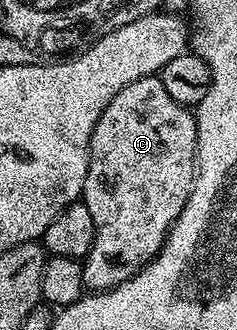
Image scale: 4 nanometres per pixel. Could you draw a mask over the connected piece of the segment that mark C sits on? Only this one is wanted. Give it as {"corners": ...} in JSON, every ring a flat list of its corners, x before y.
{"corners":[[145,75,140,77,140,81,132,81,132,85,124,85,124,89,120,89,120,93,116,93,116,97,112,97,112,101,108,101,108,109,104,109,104,113,100,113,100,121,96,121,96,129,92,129,92,137,90,138,90,164,88,165,88,173,84,177,84,189,82,190,81,202,88,205,88,213,92,213,92,225,96,225,96,237,92,241,92,249,81,260,82,272,84,273,84,288,87,292,97,293,99,291,110,291,116,285,120,285,124,281,128,281,139,271,143,265,150,262,158,255,158,250,162,248,162,242,166,239,170,226,176,221,176,217,180,217,180,213,184,209,184,205,190,196,190,190,194,187,194,172,196,170,196,160,198,158,198,134,196,133,196,121,194,120,195,112,188,107,181,107,176,101,172,101,172,97,168,97,168,89,164,89,161,78,158,75]]}

